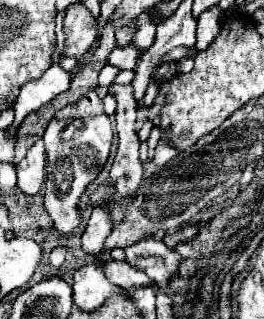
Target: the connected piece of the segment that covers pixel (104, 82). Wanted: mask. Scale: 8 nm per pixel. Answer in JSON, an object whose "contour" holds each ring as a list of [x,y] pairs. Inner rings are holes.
{"contour":[[[107,65],[107,67],[101,71],[101,75],[99,75],[99,87],[109,87],[119,73],[121,73],[121,69],[117,69],[117,67],[113,67],[113,65]]]}

